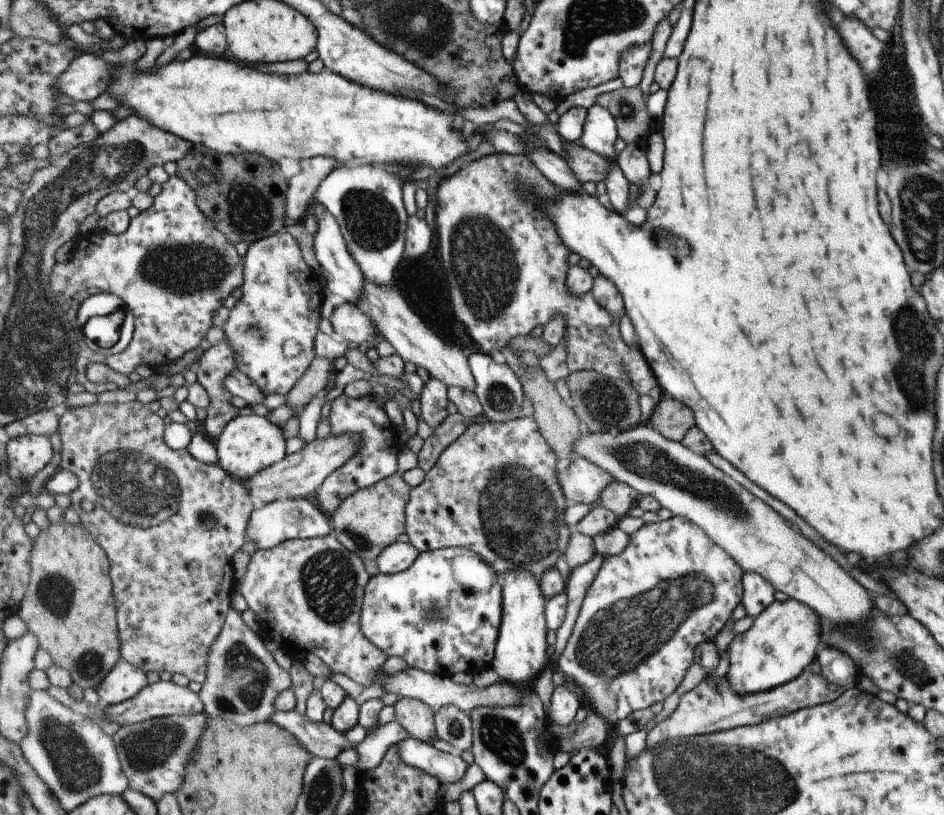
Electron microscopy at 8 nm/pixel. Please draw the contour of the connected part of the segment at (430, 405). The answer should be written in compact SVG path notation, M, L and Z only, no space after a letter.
M429 375L429 380L424 383L419 394L421 404L421 417L426 424L437 428L449 416L447 412L448 386L445 381Z

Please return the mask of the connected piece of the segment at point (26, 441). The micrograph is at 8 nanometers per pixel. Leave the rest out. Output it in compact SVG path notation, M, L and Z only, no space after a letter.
M23 435L6 440L13 471L23 481L29 481L53 460L53 444L45 435Z

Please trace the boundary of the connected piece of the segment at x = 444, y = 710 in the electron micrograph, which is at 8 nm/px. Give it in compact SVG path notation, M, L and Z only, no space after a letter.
M455 705L441 707L435 715L438 736L453 746L455 751L474 746L474 724L470 713Z

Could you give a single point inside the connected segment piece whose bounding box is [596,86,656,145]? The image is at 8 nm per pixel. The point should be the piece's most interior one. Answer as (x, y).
(628, 105)

